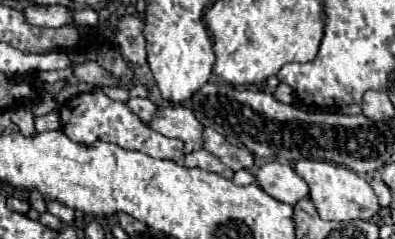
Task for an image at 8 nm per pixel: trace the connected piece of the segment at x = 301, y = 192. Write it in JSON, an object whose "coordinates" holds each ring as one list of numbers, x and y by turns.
{"coordinates":[[278,161,264,163,256,171,256,183,270,197,288,205,296,205,308,195,308,185,302,181,302,177,298,177,290,165,282,165]]}

